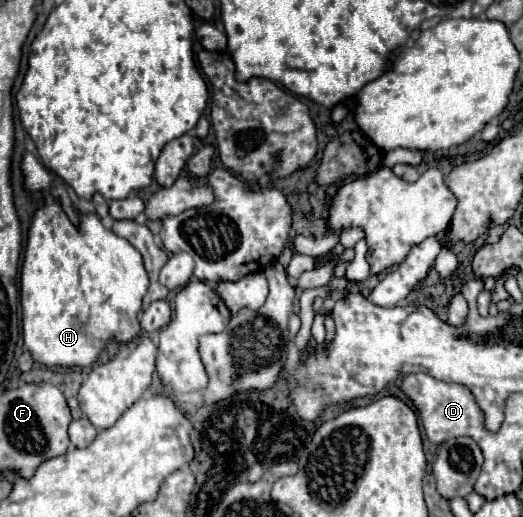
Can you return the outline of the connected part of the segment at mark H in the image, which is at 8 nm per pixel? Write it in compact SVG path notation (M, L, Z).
M52 202L52 204L44 204L42 208L36 210L34 218L32 218L32 226L30 226L30 234L28 234L28 244L26 244L26 254L24 254L24 264L22 264L22 274L20 274L20 304L22 304L22 334L24 334L24 346L30 350L32 358L48 368L52 366L64 366L64 368L88 368L92 366L98 356L106 350L106 346L110 342L130 342L140 334L140 322L138 322L138 314L142 310L142 298L148 290L148 274L144 270L142 264L142 256L140 252L128 242L118 238L112 230L106 230L100 222L100 218L96 214L82 214L80 216L80 228L76 228L68 216L64 214L64 210L60 208L60 204Z

